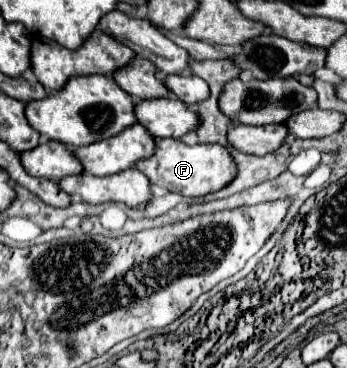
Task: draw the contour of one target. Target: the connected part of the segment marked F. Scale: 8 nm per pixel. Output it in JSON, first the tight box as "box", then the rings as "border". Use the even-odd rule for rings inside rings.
{"box":[136,138,236,196],"border":[[[154,138],[156,150],[150,160],[138,160],[136,168],[144,172],[150,182],[182,194],[182,196],[204,196],[208,192],[224,188],[236,174],[236,164],[228,150],[220,144],[194,144],[188,146],[174,138]]]}

